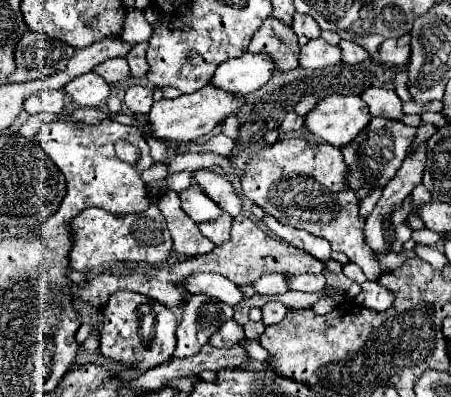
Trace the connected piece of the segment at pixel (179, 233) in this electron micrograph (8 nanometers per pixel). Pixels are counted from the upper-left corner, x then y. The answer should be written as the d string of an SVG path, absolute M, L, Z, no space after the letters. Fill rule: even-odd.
M169 191L157 203L167 222L167 228L173 238L173 250L183 256L207 254L215 246L201 234L198 224L181 210L179 199L169 198Z

